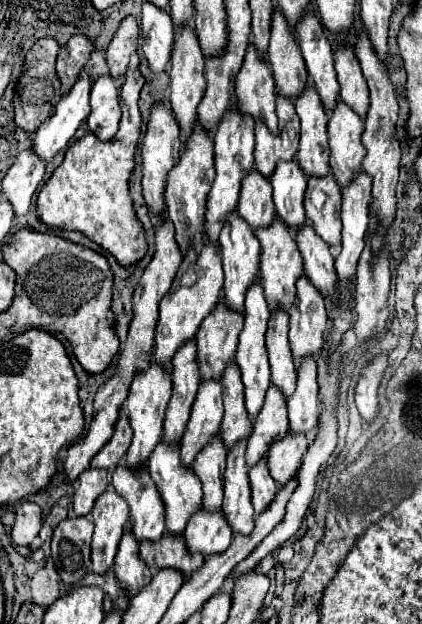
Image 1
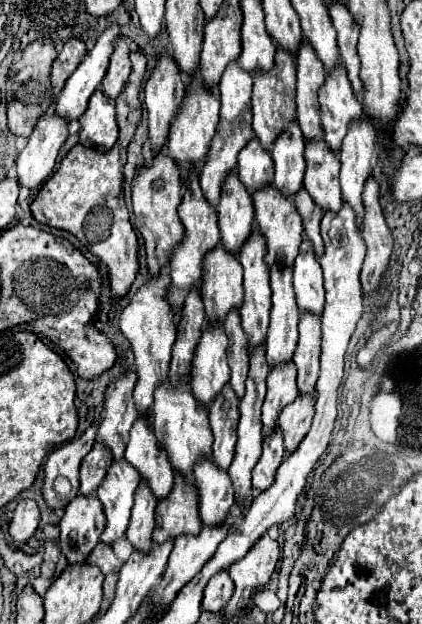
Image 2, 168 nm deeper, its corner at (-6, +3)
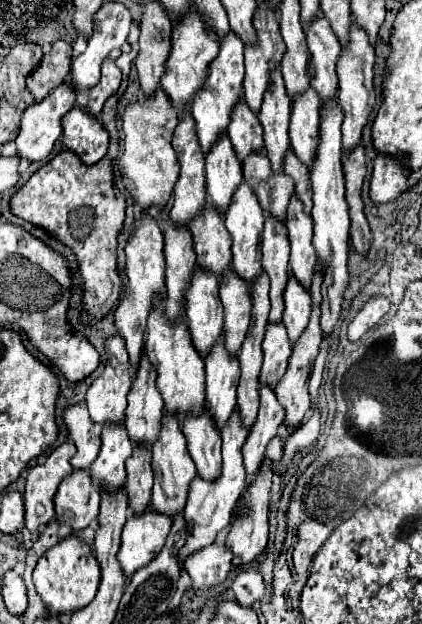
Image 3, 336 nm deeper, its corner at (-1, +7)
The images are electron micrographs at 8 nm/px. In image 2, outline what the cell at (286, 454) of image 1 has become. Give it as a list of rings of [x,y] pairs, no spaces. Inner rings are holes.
[[[299,393],[291,405],[283,407],[279,415],[279,427],[283,429],[287,451],[295,451],[303,435],[307,435],[313,419],[313,405],[315,393]]]

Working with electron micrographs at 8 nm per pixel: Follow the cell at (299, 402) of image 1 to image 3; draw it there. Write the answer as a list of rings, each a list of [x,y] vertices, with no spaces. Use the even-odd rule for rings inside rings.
[[[290,277],[286,291],[284,291],[284,327],[288,329],[288,337],[294,343],[296,339],[300,339],[304,327],[310,321],[310,293],[294,279]]]

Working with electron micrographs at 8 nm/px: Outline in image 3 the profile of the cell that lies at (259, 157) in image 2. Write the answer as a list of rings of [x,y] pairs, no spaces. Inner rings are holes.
[[[244,101],[238,103],[238,107],[234,107],[232,123],[228,125],[228,137],[240,161],[244,161],[252,153],[260,153],[264,147],[260,119],[250,111],[250,107]]]

